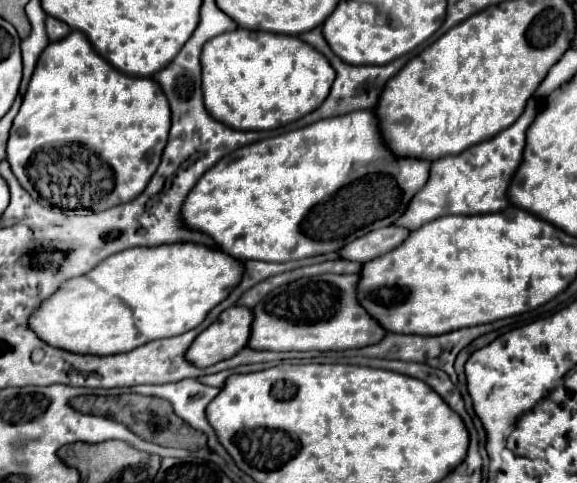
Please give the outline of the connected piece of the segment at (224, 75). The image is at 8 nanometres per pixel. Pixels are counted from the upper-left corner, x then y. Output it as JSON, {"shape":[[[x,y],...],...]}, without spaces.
{"shape":[[[236,28],[208,40],[202,50],[204,106],[212,118],[236,130],[274,130],[316,110],[328,96],[336,70],[310,44],[296,36]]]}

